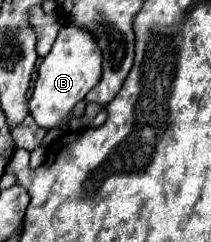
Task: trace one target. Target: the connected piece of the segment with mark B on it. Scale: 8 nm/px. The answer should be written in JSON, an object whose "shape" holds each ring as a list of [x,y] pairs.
{"shape":[[[63,25],[57,41],[53,43],[49,55],[43,59],[39,67],[39,79],[33,89],[33,97],[29,99],[31,117],[35,123],[47,131],[61,127],[73,113],[73,107],[99,83],[101,79],[101,55],[99,47],[95,47],[95,39],[87,35],[87,31],[79,31],[79,27]]]}

